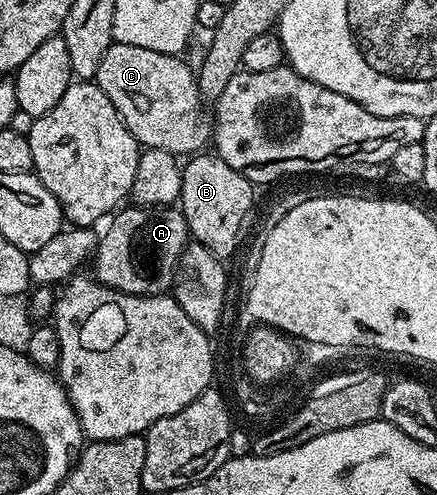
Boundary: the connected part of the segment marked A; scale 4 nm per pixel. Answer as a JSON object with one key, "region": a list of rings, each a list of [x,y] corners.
{"region":[[[133,204],[131,208],[121,208],[107,222],[108,230],[99,238],[94,254],[94,277],[99,284],[119,293],[159,297],[167,294],[175,282],[176,264],[190,243],[188,224],[179,208],[172,205]]]}

